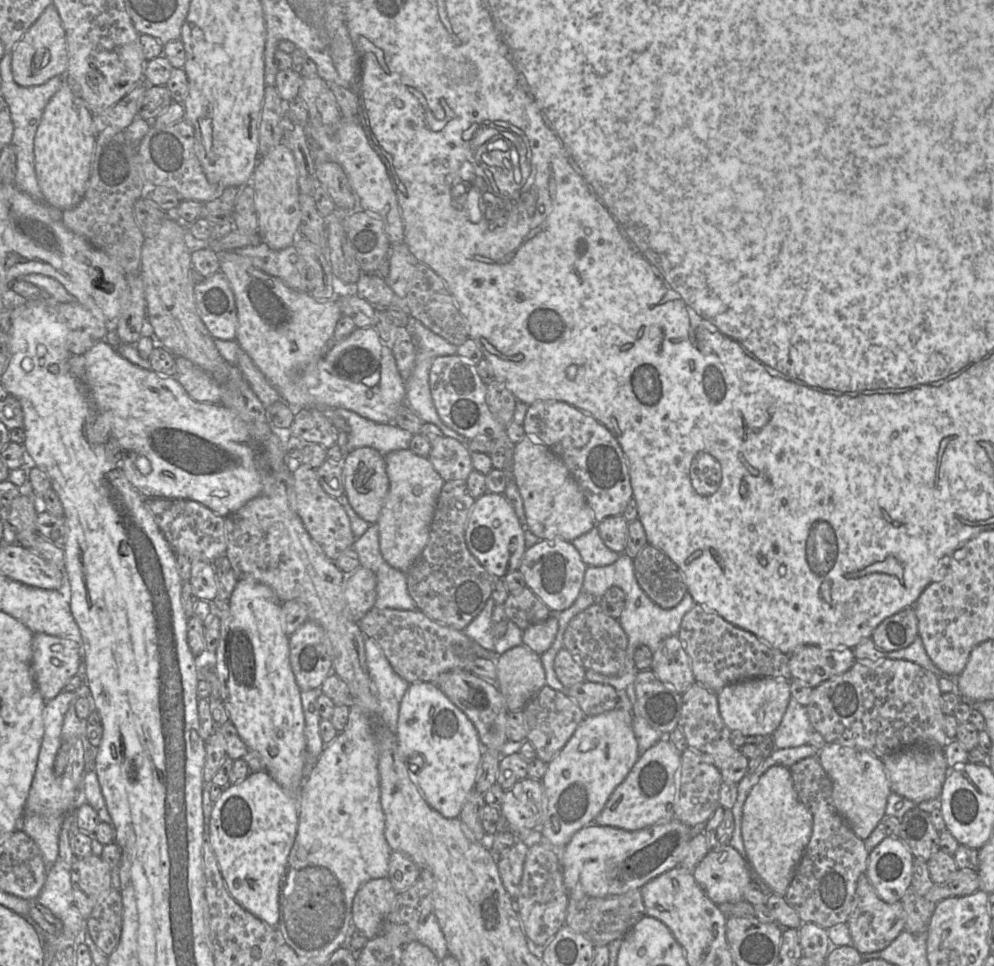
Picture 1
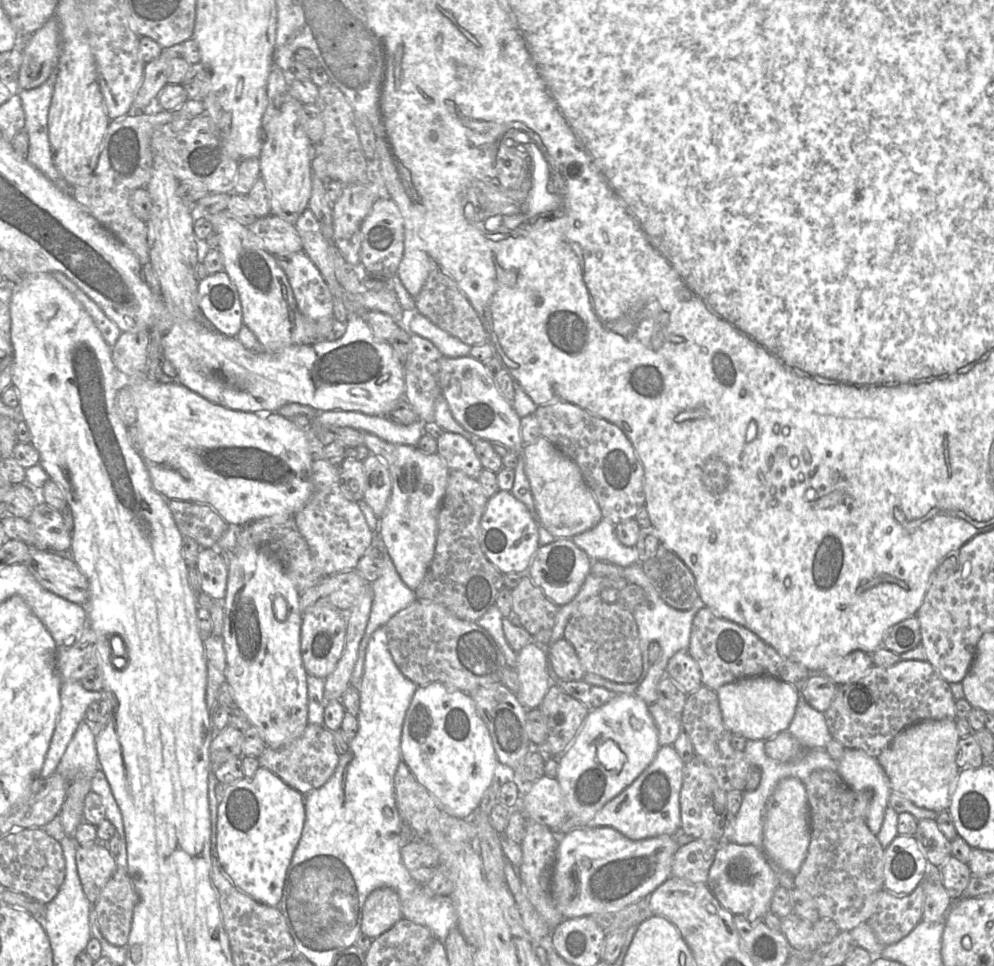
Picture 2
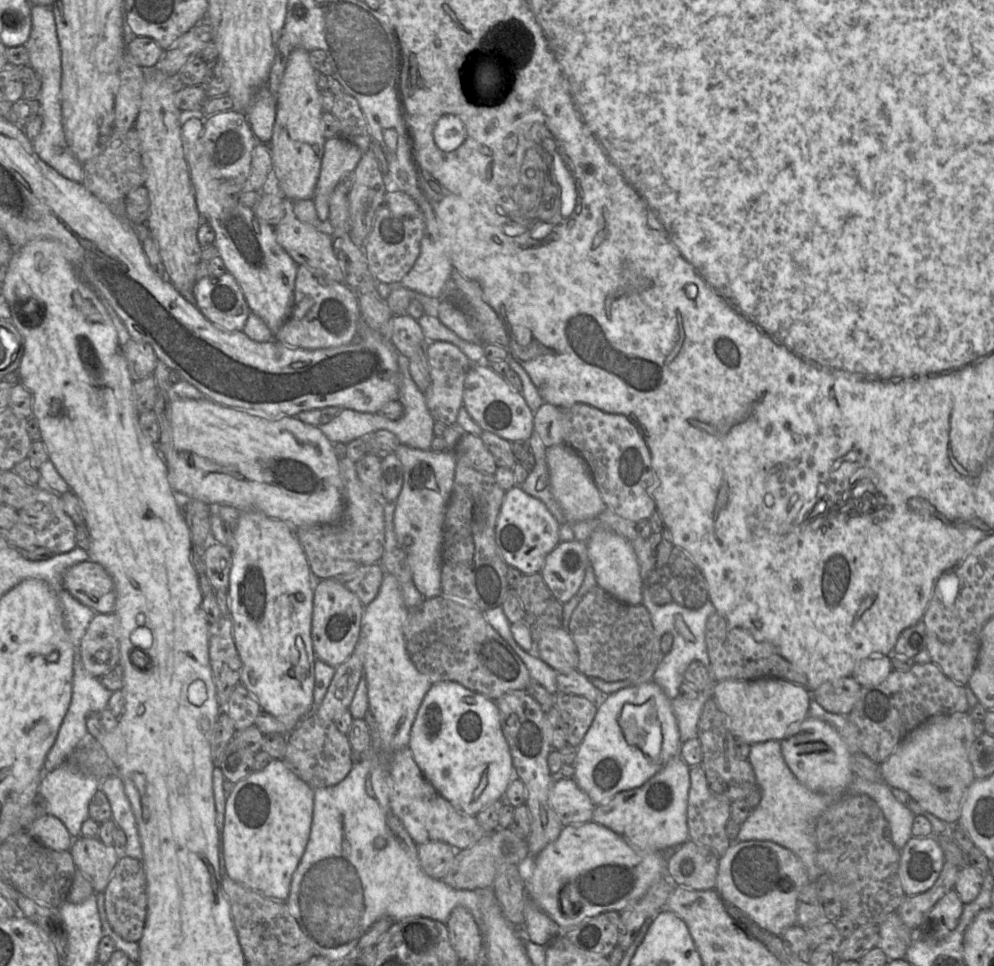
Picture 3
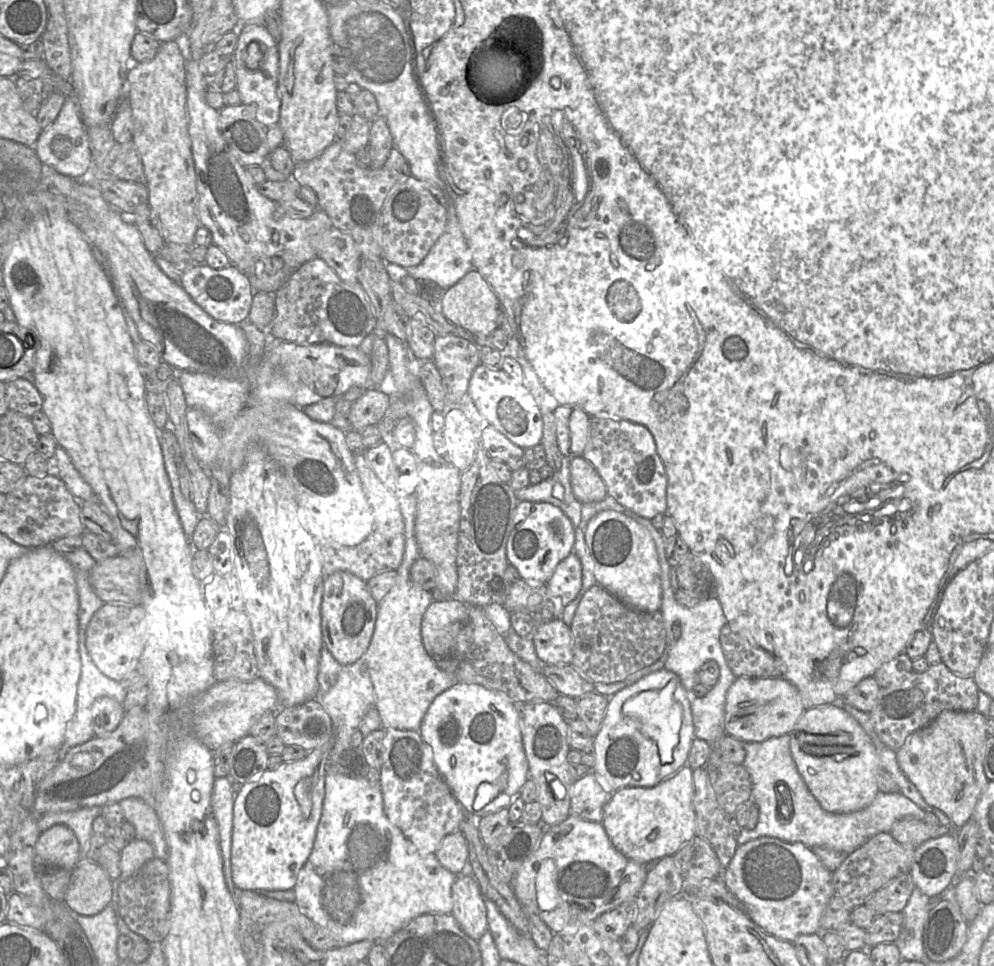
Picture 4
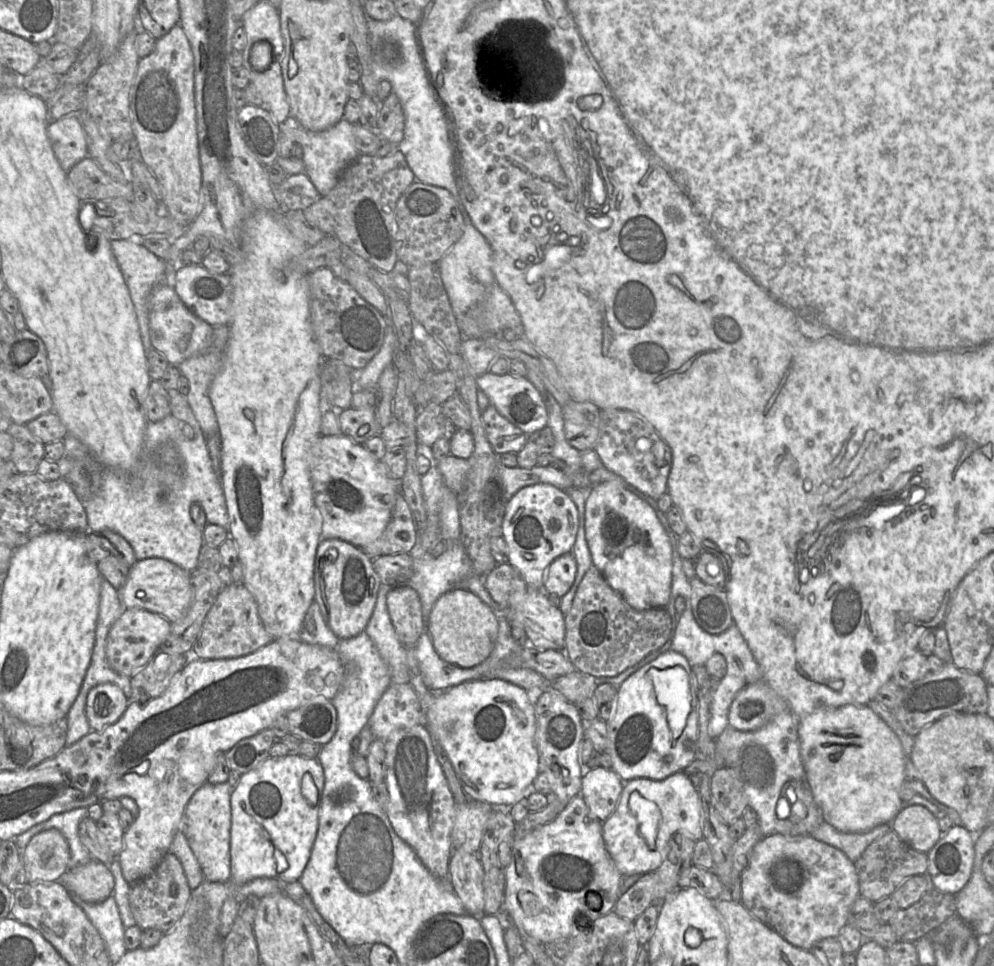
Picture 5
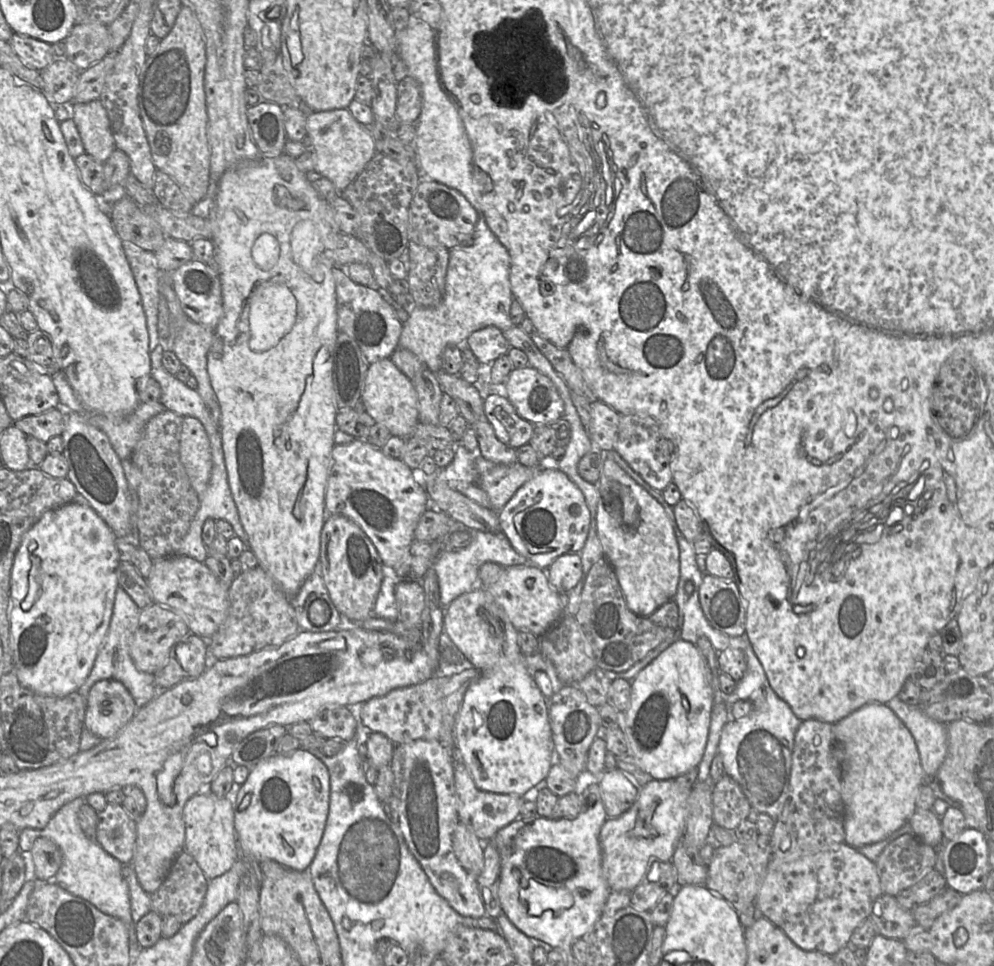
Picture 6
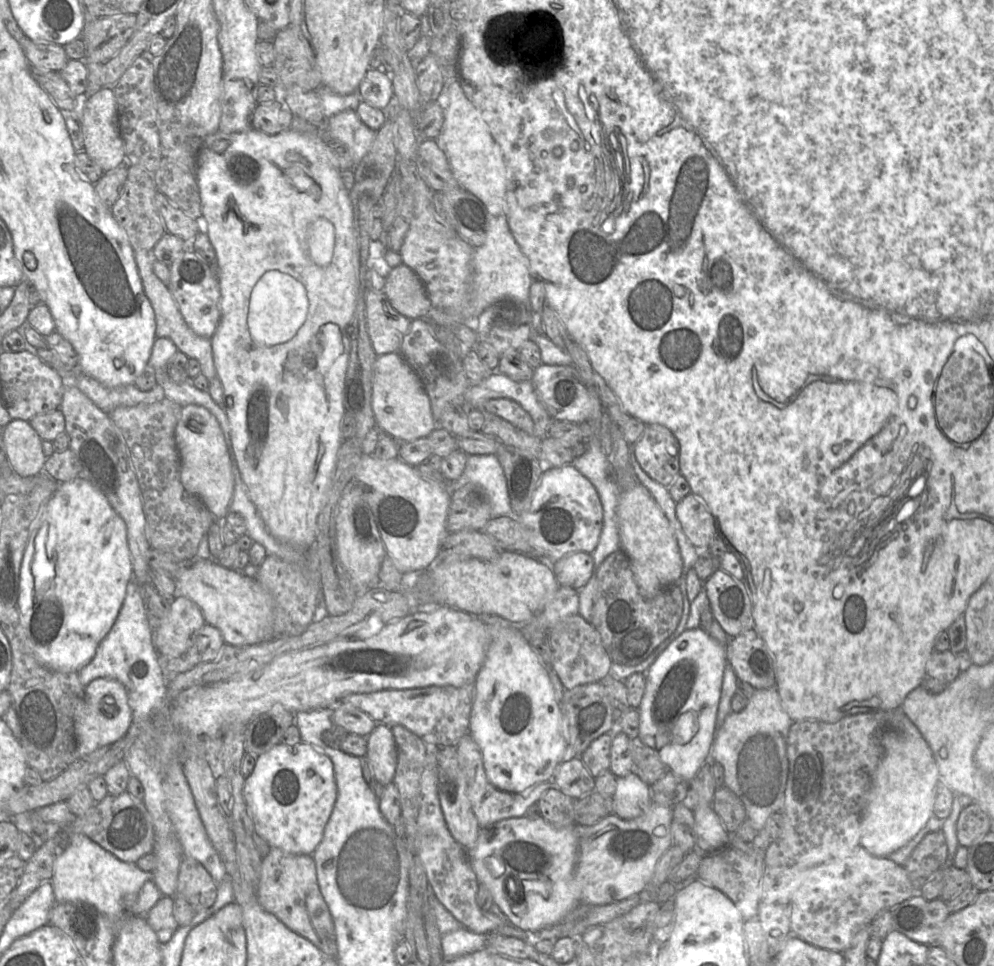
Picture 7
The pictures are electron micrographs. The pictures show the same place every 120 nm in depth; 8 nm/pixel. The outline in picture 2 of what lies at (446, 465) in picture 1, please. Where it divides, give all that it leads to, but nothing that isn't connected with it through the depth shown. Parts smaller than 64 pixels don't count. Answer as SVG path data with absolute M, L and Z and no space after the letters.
M444 432L437 440L437 452L451 471L461 471L477 479L483 470L474 445L462 435Z

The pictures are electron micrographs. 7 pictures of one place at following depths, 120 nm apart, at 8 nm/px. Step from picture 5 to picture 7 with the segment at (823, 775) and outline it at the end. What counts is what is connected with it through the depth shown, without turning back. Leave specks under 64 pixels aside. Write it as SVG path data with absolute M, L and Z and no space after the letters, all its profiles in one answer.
M901 708L886 713L887 724L878 734L882 757L872 775L860 825L860 846L879 857L904 846L934 816L936 789L940 783L933 752L918 728Z

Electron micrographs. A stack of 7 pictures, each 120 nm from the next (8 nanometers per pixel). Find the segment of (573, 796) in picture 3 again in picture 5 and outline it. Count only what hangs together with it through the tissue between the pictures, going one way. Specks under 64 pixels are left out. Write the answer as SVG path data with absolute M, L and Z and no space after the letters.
M603 767L589 770L582 777L580 795L583 797L589 816L601 822L615 810L623 790L624 781L613 771Z

